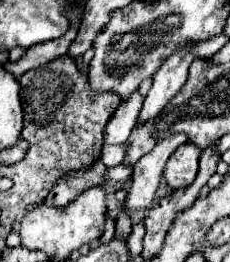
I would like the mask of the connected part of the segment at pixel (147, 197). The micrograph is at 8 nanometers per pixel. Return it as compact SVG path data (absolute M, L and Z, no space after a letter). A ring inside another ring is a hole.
M169 135L161 143L157 143L147 155L143 155L135 165L133 165L133 183L125 199L125 207L129 209L149 209L153 207L157 199L157 187L165 171L165 163L171 157L171 153L187 143L187 135Z

